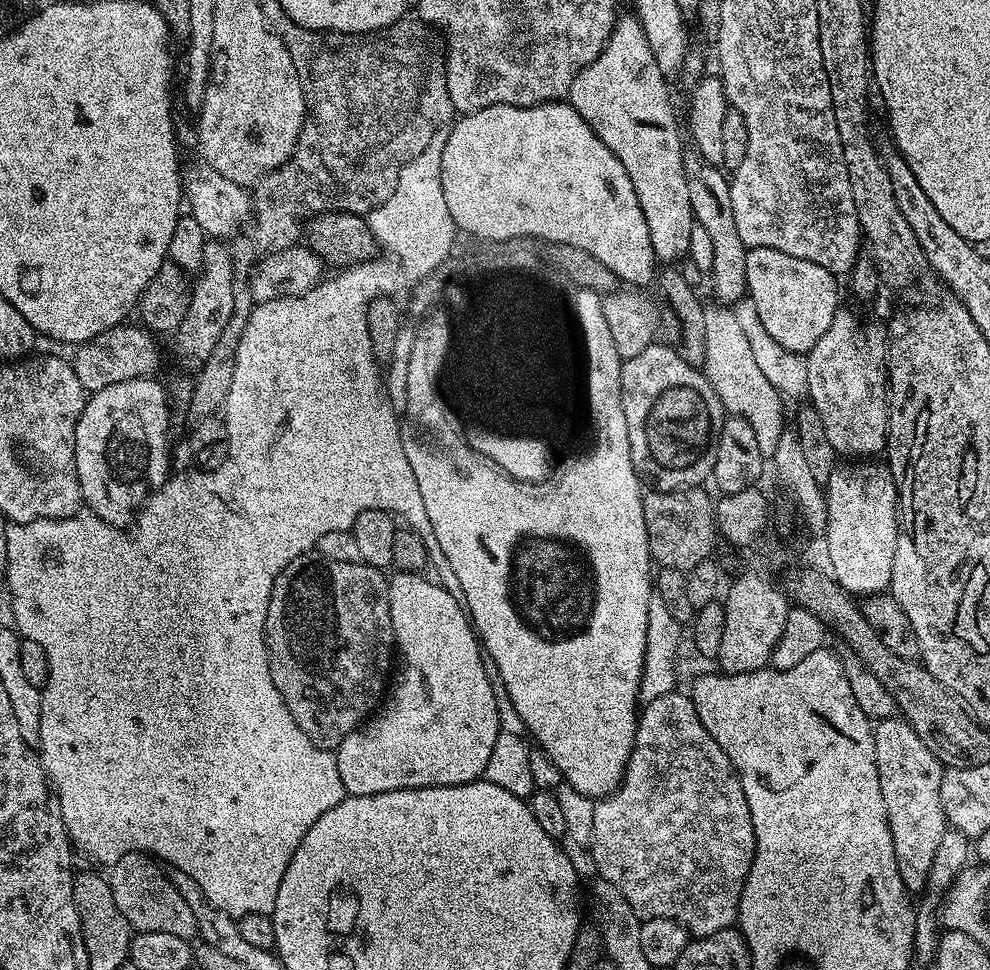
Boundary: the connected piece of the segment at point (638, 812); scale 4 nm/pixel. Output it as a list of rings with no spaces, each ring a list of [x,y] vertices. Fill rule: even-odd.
[[[673,690],[670,694],[662,694],[662,698],[654,698],[643,705],[636,722],[636,737],[624,778],[615,792],[595,801],[594,828],[590,843],[592,860],[596,863],[599,879],[610,882],[622,890],[626,902],[642,918],[649,916],[665,916],[671,920],[681,921],[693,937],[704,937],[717,934],[724,928],[731,928],[737,923],[740,914],[740,895],[744,889],[746,878],[750,874],[752,859],[756,853],[754,838],[754,822],[750,822],[750,806],[746,806],[746,790],[742,790],[742,782],[722,746],[714,742],[710,730],[702,726],[702,718],[698,718],[698,710],[694,706],[691,695]]]

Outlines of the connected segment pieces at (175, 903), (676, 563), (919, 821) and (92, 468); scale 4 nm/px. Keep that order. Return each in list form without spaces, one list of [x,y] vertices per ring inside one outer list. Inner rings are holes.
[[[143,851],[127,852],[118,858],[118,862],[106,872],[114,902],[137,933],[161,932],[191,941],[197,935],[194,913],[187,906],[186,898],[182,898],[182,894],[172,885],[169,873],[159,866],[151,855]]]
[[[681,486],[674,492],[648,490],[644,492],[642,510],[646,518],[646,534],[653,561],[660,568],[687,574],[698,562],[713,555],[712,547],[718,540],[713,497],[708,497],[700,486]]]
[[[904,718],[882,720],[875,725],[872,741],[876,744],[876,765],[882,786],[882,802],[886,802],[886,818],[894,842],[894,854],[898,862],[898,874],[909,893],[916,894],[928,883],[934,856],[942,842],[943,834],[949,831],[948,820],[942,810],[942,778],[945,766],[927,749],[927,746]]]
[[[149,378],[146,380],[118,382],[106,386],[106,390],[91,393],[84,405],[84,413],[76,423],[76,469],[78,470],[78,480],[80,482],[80,495],[91,515],[102,518],[102,522],[111,524],[114,528],[127,529],[133,523],[134,517],[139,513],[140,509],[144,507],[150,493],[162,487],[170,475],[170,469],[168,469],[168,400],[170,404],[170,392],[167,392],[158,381],[159,379]]]

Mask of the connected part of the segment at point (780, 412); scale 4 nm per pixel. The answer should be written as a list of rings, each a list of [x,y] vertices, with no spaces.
[[[726,306],[705,307],[706,314],[706,358],[702,365],[706,384],[716,391],[716,396],[729,408],[733,417],[745,419],[750,424],[758,440],[758,447],[766,458],[775,454],[779,436],[786,431],[784,408],[780,393],[770,386],[770,381],[762,374],[758,361],[750,350],[750,341],[742,331],[735,311]]]

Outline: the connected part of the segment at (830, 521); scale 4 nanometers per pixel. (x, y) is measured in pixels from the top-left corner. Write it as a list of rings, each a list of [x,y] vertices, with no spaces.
[[[832,485],[824,486],[827,502],[827,534],[824,548],[828,552],[828,560],[833,579],[837,580],[852,596],[879,595],[885,593],[890,587],[893,576],[894,553],[897,549],[897,534],[899,532],[898,496],[832,496]]]

